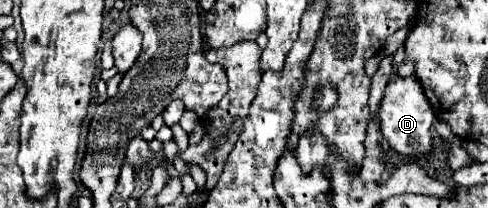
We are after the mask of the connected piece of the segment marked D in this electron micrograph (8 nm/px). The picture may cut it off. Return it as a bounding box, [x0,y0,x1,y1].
[379,75,435,157]

